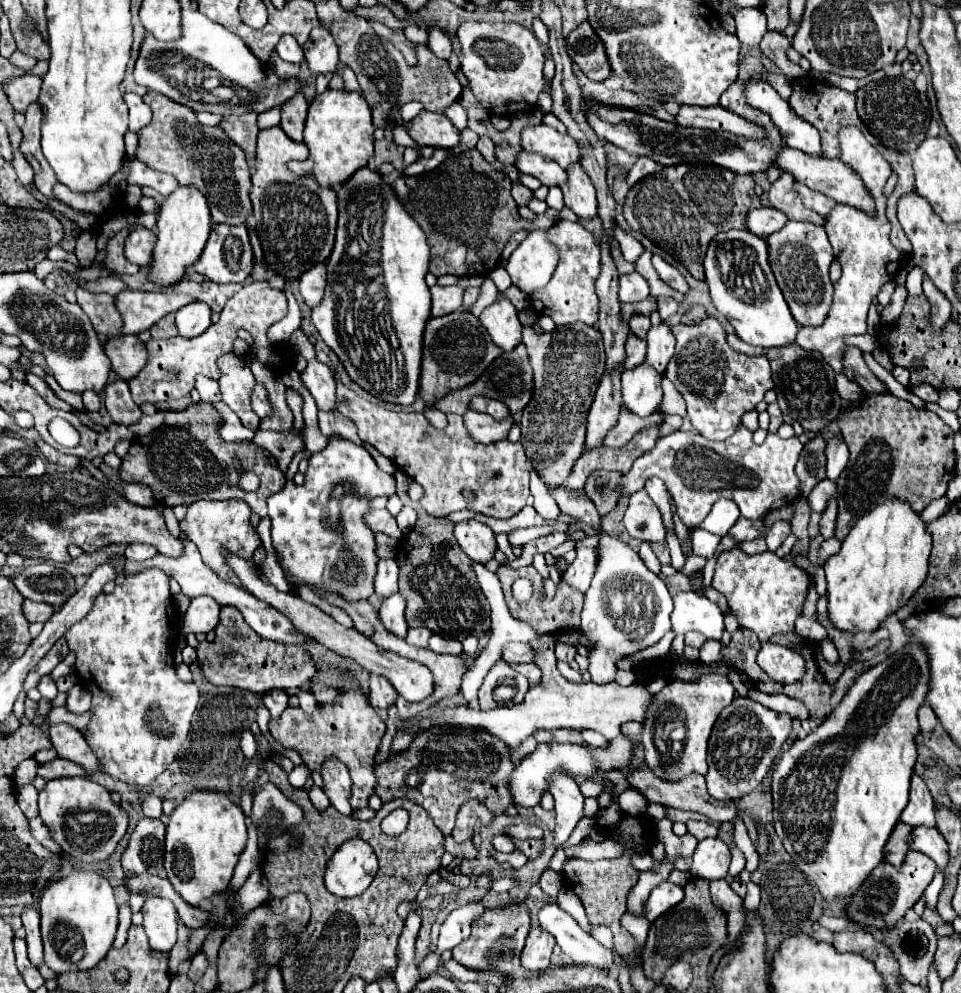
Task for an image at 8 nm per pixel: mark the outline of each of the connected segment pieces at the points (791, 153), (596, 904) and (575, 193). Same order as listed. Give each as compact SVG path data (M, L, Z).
M783 148L779 152L779 160L777 166L785 172L795 174L797 182L807 184L813 190L823 192L825 196L833 198L839 204L849 204L857 210L863 210L865 214L875 214L875 202L871 192L867 190L867 186L863 184L863 180L859 178L859 174L855 174L851 170L849 164L843 164L841 160L829 160L829 158L811 158L809 154L801 154L799 150L791 150L791 148Z
M627 852L625 856L621 856L617 860L599 860L599 862L567 860L565 870L563 870L565 886L571 888L581 898L591 924L603 924L603 926L611 928L613 940L615 940L615 950L623 958L627 958L629 954L639 954L639 944L619 922L623 912L627 910L629 890L637 884L637 878L639 878L639 872L629 864L631 856L633 856L633 852Z
M571 164L567 170L567 180L559 188L563 190L565 204L583 220L591 220L597 214L597 198L595 188L587 174L583 172L581 164Z

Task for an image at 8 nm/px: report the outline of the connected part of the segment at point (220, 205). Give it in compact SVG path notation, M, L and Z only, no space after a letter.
M147 92L143 100L151 106L153 120L139 132L137 160L159 172L173 174L181 186L197 188L207 198L213 222L245 224L251 214L251 172L245 152L231 142L231 138L219 130L219 126L203 126L191 108L157 92Z

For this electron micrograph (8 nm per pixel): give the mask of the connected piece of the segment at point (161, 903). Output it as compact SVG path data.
M149 898L143 906L143 928L149 946L157 952L169 952L177 942L177 910L167 898Z

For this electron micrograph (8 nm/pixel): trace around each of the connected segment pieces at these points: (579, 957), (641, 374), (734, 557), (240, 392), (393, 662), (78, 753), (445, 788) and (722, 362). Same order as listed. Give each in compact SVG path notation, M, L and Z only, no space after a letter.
M557 904L543 906L537 916L541 928L555 936L565 960L573 960L577 964L591 964L601 970L613 968L613 954L605 950L593 936L585 934L575 922L575 918L571 918Z
M647 360L633 370L625 370L621 374L623 404L633 414L639 414L639 416L653 414L663 400L661 380L663 380L663 374L657 372Z
M739 548L721 552L717 556L713 576L713 588L727 598L739 626L753 630L759 640L769 640L773 634L795 630L795 620L803 612L811 584L813 576L805 570L799 570L791 560L779 558L773 552L749 556Z
M225 354L219 358L219 366L223 368L223 374L219 378L223 402L241 418L241 424L245 428L257 430L261 418L251 408L251 390L255 386L255 378L251 374L251 368L245 360L235 358L233 354Z
M227 558L229 560L229 566L235 570L235 574L239 576L241 584L259 600L271 604L271 606L277 606L277 610L283 610L283 614L287 614L287 618L291 618L291 622L295 624L295 628L303 630L305 634L309 634L311 638L315 638L319 644L327 646L329 650L341 654L341 656L347 656L347 658L353 658L355 662L359 662L367 672L373 672L373 674L379 674L383 678L387 678L393 688L397 690L397 694L401 694L407 702L423 702L427 700L433 690L435 690L435 682L433 682L433 674L427 666L419 664L419 662L413 662L413 660L407 660L407 658L401 658L397 654L391 654L387 650L379 650L379 646L375 646L367 636L363 636L359 630L355 628L345 628L341 626L339 622L335 622L329 614L325 614L323 610L319 610L317 606L305 602L303 598L299 598L297 594L291 594L291 592L279 592L275 586L271 586L267 582L267 578L263 576L261 570L257 568L251 568L247 566L247 562L243 562L241 558Z
M53 724L49 728L49 738L57 756L83 766L89 774L101 772L101 764L95 758L93 750L87 746L85 738L81 738L71 724Z
M433 726L417 734L405 752L375 766L375 794L383 802L399 796L419 802L429 812L435 826L449 836L459 806L471 798L477 798L483 806L489 806L491 802L495 814L503 814L497 806L511 806L507 790L503 790L511 768L515 768L511 762L511 748L503 740L461 726L445 726L445 730L443 726Z
M705 316L697 324L677 324L671 328L675 338L677 338L677 348L675 354L665 370L665 376L675 384L675 388L681 392L681 396L687 402L687 416L691 424L697 428L697 432L709 440L723 440L729 438L737 426L741 424L741 416L749 410L753 410L765 396L767 390L773 390L773 378L771 378L771 366L765 356L755 356L749 358L741 352L735 352L727 344L727 334L725 328L717 322L717 318Z

